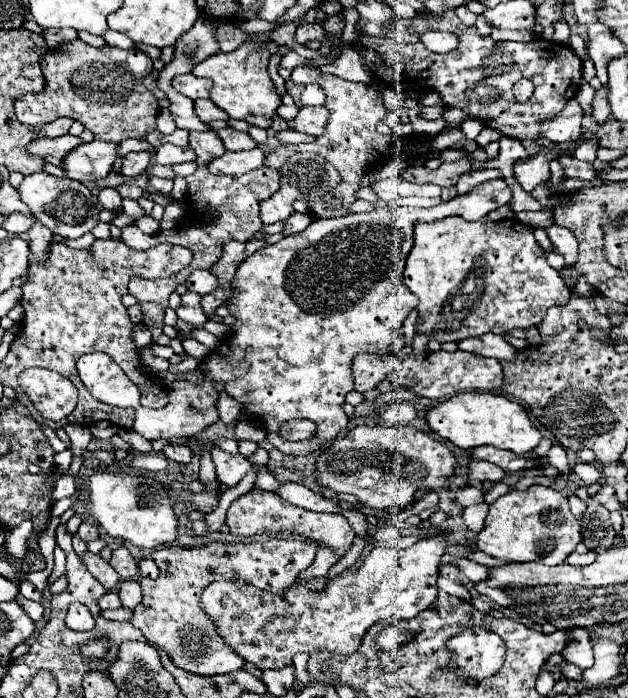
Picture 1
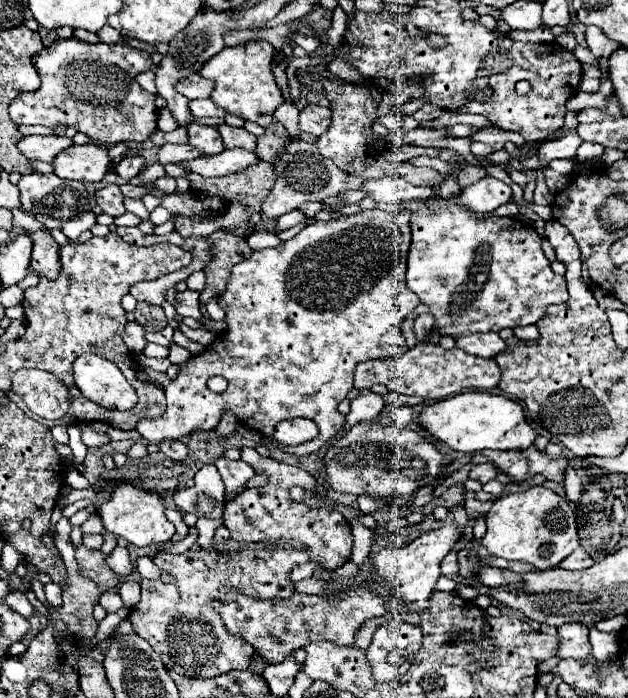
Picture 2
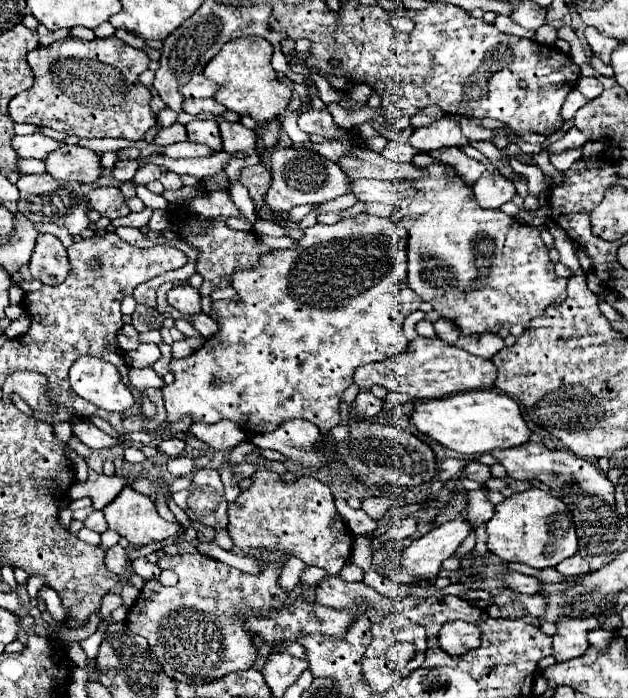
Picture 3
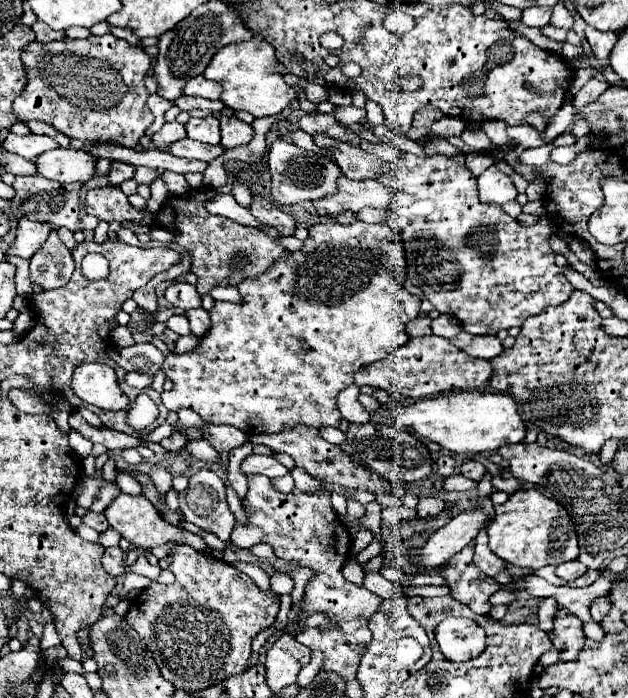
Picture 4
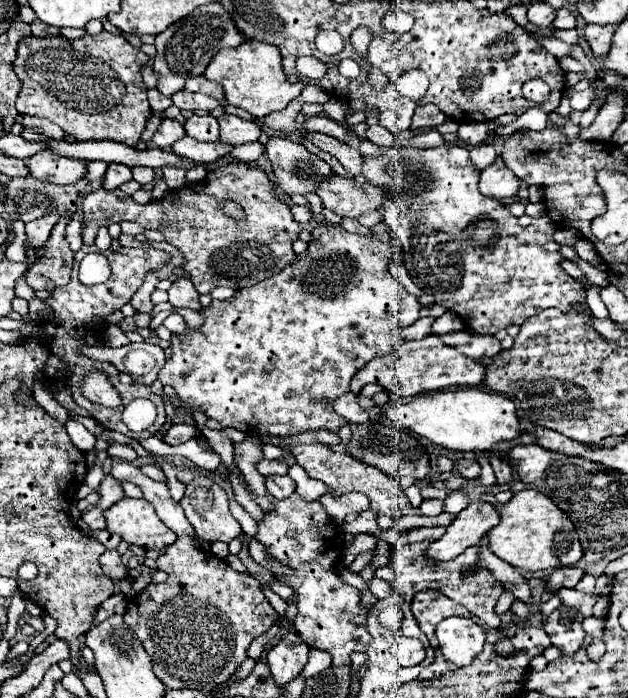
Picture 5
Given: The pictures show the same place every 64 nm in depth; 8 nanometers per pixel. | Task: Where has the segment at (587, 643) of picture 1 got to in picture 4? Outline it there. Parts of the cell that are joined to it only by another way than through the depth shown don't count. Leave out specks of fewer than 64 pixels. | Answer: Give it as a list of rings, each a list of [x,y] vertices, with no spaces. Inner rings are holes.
[[[560,608],[560,612],[556,614],[554,618],[554,630],[550,632],[552,636],[552,644],[554,648],[560,652],[560,660],[576,660],[576,656],[580,654],[580,650],[584,648],[584,642],[586,642],[586,636],[584,636],[584,630],[582,630],[582,620],[570,612],[562,612],[566,608]]]

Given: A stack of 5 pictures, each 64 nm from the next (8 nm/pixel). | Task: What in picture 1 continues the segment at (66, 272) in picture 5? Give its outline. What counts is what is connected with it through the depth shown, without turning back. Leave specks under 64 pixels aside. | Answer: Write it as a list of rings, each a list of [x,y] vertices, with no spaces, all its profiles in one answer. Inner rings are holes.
[[[34,220],[32,228],[28,230],[28,236],[30,236],[30,260],[40,260],[40,262],[44,262],[48,244],[52,242],[54,234],[52,234],[50,228],[46,228],[40,220]]]

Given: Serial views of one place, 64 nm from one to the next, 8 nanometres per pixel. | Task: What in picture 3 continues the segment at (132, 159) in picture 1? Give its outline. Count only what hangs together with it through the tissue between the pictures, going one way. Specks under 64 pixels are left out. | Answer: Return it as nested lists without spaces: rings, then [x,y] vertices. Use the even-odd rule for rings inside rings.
[[[118,160],[112,170],[112,176],[120,182],[130,182],[138,168],[140,168],[140,162],[136,162],[136,160]]]

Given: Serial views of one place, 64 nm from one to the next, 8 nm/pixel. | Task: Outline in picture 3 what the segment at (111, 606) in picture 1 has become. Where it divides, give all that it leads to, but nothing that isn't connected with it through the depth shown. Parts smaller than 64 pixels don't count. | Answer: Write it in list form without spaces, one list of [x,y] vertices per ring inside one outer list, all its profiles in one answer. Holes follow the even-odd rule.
[[[108,592],[104,598],[102,598],[102,608],[100,608],[100,616],[102,620],[106,620],[110,616],[110,610],[116,610],[118,606],[122,606],[122,598],[118,592]]]

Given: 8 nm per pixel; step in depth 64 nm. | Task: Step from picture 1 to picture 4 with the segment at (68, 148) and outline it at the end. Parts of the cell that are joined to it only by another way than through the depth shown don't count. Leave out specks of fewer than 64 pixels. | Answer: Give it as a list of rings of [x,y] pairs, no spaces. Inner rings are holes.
[[[10,132],[8,140],[4,142],[4,150],[14,152],[26,160],[34,160],[46,150],[58,148],[58,142],[50,136],[38,136],[38,134],[28,134],[28,136],[16,136]]]

